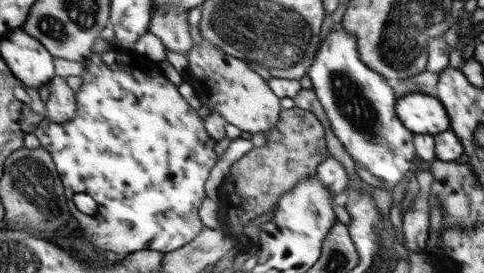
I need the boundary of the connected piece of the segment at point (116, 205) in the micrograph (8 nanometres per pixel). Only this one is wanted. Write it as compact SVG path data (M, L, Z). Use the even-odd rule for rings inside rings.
M114 47L101 54L91 53L83 61L82 84L76 96L77 114L73 120L65 124L55 124L53 120L45 118L36 128L34 135L39 139L41 147L47 149L56 163L57 170L63 177L64 188L67 190L68 204L72 207L73 216L81 220L81 228L85 228L87 238L103 250L111 250L119 254L129 255L133 252L155 250L162 253L177 250L192 242L199 232L205 228L205 220L201 220L201 204L209 200L209 180L213 180L213 168L221 164L221 152L217 152L217 136L209 132L209 120L201 116L193 104L189 104L189 96L181 96L181 88L169 80L169 72L165 72L165 64L158 60L151 60L149 56L139 55L136 50L122 50ZM75 194L89 194L97 203L98 211L95 216L87 215L73 204Z

